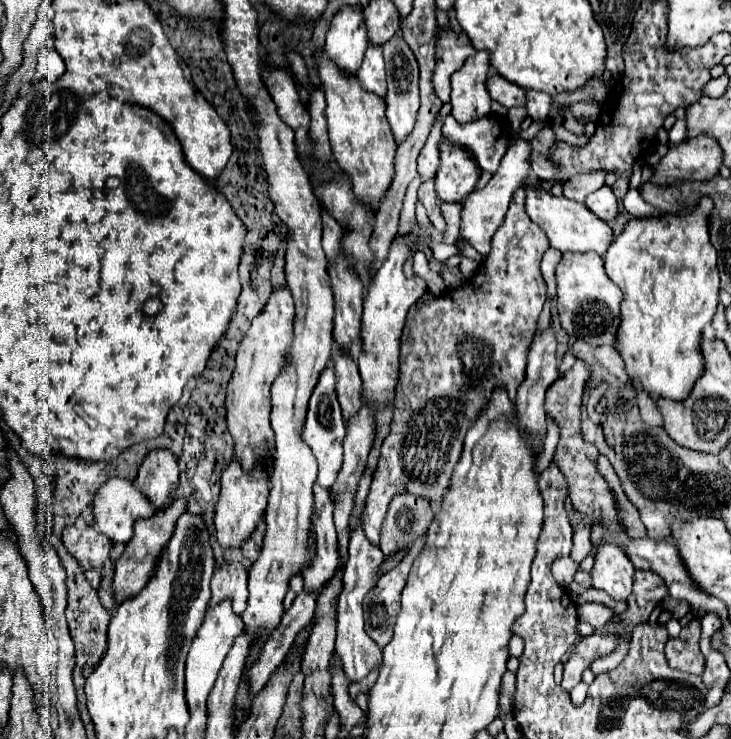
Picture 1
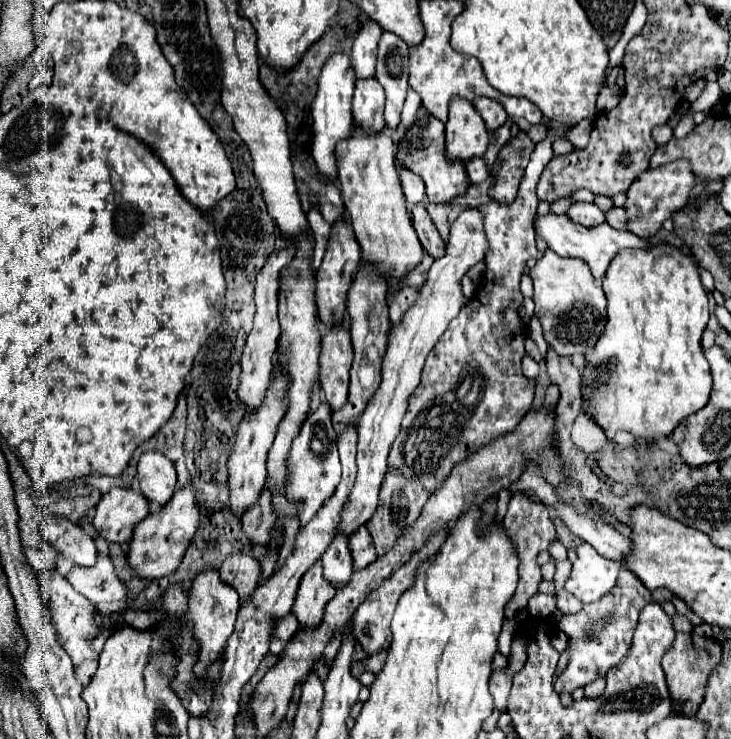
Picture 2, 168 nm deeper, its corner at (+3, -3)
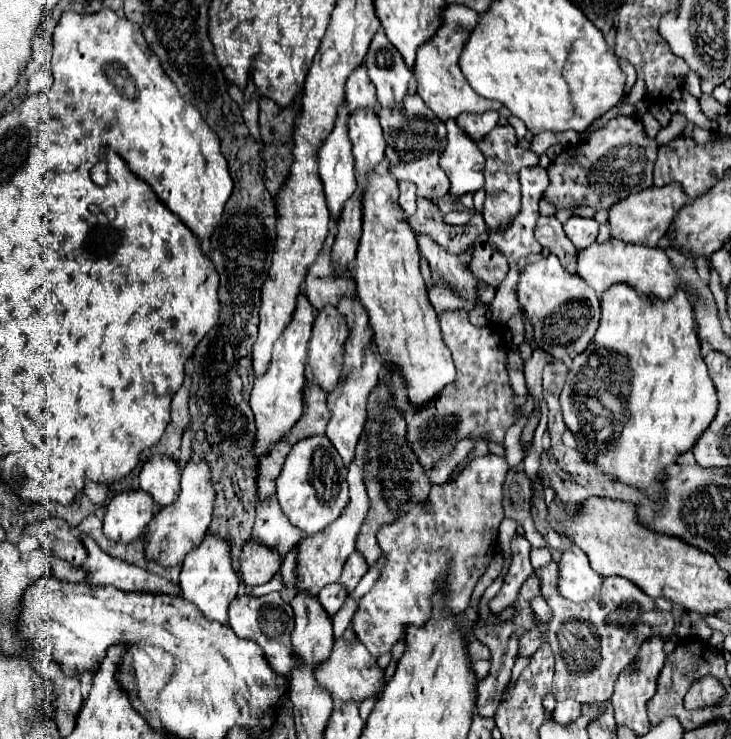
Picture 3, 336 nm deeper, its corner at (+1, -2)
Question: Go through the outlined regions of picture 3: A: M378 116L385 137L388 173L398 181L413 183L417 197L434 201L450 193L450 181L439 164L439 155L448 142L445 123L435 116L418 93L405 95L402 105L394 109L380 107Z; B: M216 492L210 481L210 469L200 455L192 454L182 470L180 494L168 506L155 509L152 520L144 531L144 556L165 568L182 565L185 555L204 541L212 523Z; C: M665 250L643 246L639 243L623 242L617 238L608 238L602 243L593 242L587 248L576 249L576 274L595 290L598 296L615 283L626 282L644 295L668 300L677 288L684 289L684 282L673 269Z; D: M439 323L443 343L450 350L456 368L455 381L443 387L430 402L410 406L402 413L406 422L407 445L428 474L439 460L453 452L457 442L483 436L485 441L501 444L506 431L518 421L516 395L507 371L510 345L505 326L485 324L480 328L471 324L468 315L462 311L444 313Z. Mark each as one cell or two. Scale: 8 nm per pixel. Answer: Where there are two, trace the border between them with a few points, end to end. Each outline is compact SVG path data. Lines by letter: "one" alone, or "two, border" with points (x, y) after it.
A: one
B: one
C: one
D: one

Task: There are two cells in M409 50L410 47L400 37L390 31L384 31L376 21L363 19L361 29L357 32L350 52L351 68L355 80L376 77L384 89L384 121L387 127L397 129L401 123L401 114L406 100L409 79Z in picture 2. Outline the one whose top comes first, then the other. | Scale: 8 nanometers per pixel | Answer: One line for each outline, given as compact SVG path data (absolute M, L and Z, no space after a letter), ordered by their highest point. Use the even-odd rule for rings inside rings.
M363 19L350 52L351 68L355 80L369 79L375 76L377 44L384 30L376 21Z
M390 31L381 34L377 44L375 77L384 89L384 121L387 127L397 129L406 100L409 79L410 47Z

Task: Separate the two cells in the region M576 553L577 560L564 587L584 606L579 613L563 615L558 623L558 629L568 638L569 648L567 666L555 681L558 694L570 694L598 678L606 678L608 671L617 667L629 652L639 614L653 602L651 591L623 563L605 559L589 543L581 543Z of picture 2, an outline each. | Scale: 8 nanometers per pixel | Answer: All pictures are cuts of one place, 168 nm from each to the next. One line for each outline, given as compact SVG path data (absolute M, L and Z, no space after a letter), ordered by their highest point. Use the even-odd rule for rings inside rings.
M581 543L576 553L577 560L565 581L565 591L574 595L582 604L594 603L616 586L623 563L605 559L589 543Z
M623 565L620 575L617 576L616 586L613 586L608 595L594 603L584 604L579 613L563 615L558 623L558 629L568 638L569 661L559 677L556 677L555 691L558 694L570 694L577 688L585 688L598 678L606 678L608 671L612 667L617 667L629 652L639 614L652 602L651 591Z

